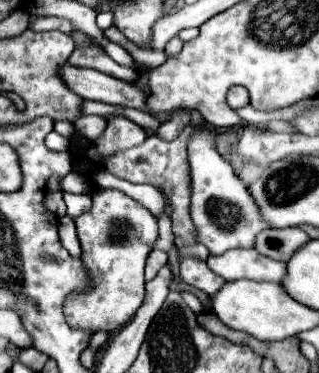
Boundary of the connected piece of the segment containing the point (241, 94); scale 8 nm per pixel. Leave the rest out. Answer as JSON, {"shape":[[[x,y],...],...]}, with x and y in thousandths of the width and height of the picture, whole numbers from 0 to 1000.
{"shape":[[[724,231],[712,247],[712,279],[724,290],[755,290],[781,279],[781,247],[768,241],[768,231]]]}

